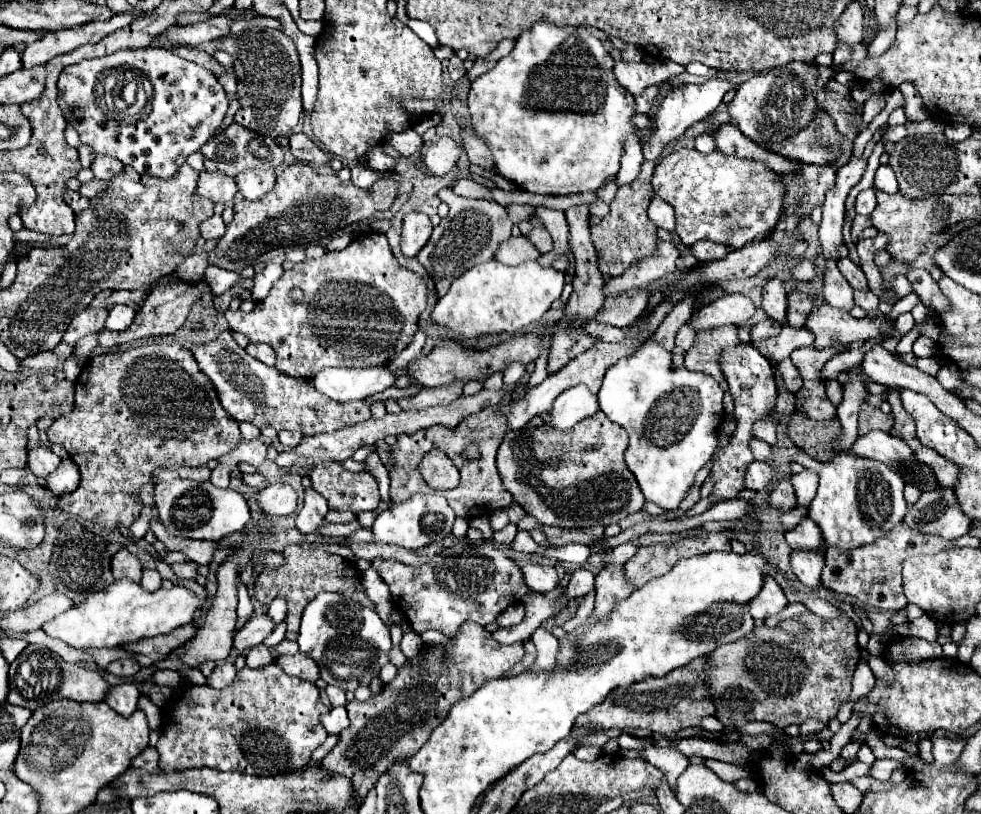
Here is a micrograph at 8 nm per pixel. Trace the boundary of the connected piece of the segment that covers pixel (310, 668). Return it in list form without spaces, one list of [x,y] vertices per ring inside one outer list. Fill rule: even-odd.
[[[295,653],[295,655],[277,655],[275,663],[287,673],[287,675],[293,675],[293,677],[299,677],[303,681],[311,681],[315,683],[319,679],[319,671],[317,671],[317,665],[313,663],[313,659],[305,657],[303,653]]]

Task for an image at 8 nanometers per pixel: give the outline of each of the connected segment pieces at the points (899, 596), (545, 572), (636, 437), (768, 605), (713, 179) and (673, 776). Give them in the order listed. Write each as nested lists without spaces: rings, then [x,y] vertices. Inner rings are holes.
[[[903,523],[895,525],[885,537],[845,553],[839,553],[835,547],[829,547],[825,551],[825,567],[823,567],[823,585],[835,593],[855,597],[859,603],[867,605],[869,609],[881,609],[881,611],[899,611],[905,609],[907,599],[903,595],[903,581],[901,581],[901,565],[907,557],[919,555],[919,553],[939,553],[943,549],[953,547],[951,541],[939,539],[937,535],[925,535],[919,531],[911,531],[909,527],[903,527]]]
[[[525,563],[521,565],[521,571],[525,575],[525,583],[537,593],[549,593],[557,587],[557,571],[553,565]]]
[[[649,339],[649,343],[643,343],[631,357],[617,361],[605,373],[597,399],[601,411],[629,433],[625,463],[629,471],[633,471],[643,497],[657,503],[665,511],[675,511],[683,501],[687,489],[693,485],[697,471],[711,459],[717,449],[717,433],[725,419],[723,389],[719,387],[719,383],[705,373],[693,373],[685,367],[673,365],[671,353]]]
[[[765,577],[761,593],[749,603],[749,611],[753,619],[765,619],[777,615],[783,607],[787,607],[787,597],[783,589],[777,585],[773,577]]]
[[[679,149],[663,157],[653,171],[653,191],[675,209],[675,233],[685,245],[711,239],[741,249],[761,239],[781,217],[785,185],[779,175],[759,161],[739,159],[713,151],[701,155],[697,149]]]
[[[645,747],[641,753],[651,765],[659,767],[659,769],[667,775],[669,787],[671,787],[671,791],[675,793],[675,781],[677,781],[677,777],[679,777],[679,775],[687,769],[687,765],[689,765],[687,757],[685,757],[681,751],[673,749],[673,747],[667,747],[667,749],[661,749],[661,747]]]

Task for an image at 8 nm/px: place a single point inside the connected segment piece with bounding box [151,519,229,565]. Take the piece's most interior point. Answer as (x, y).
(201, 552)

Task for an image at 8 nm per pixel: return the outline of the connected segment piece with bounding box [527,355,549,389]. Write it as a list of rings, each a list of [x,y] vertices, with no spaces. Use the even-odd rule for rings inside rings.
[[[541,355],[537,361],[535,361],[535,369],[533,369],[533,373],[531,373],[531,377],[529,377],[529,381],[527,381],[527,389],[533,389],[533,387],[537,387],[549,373],[547,373],[547,355]]]

